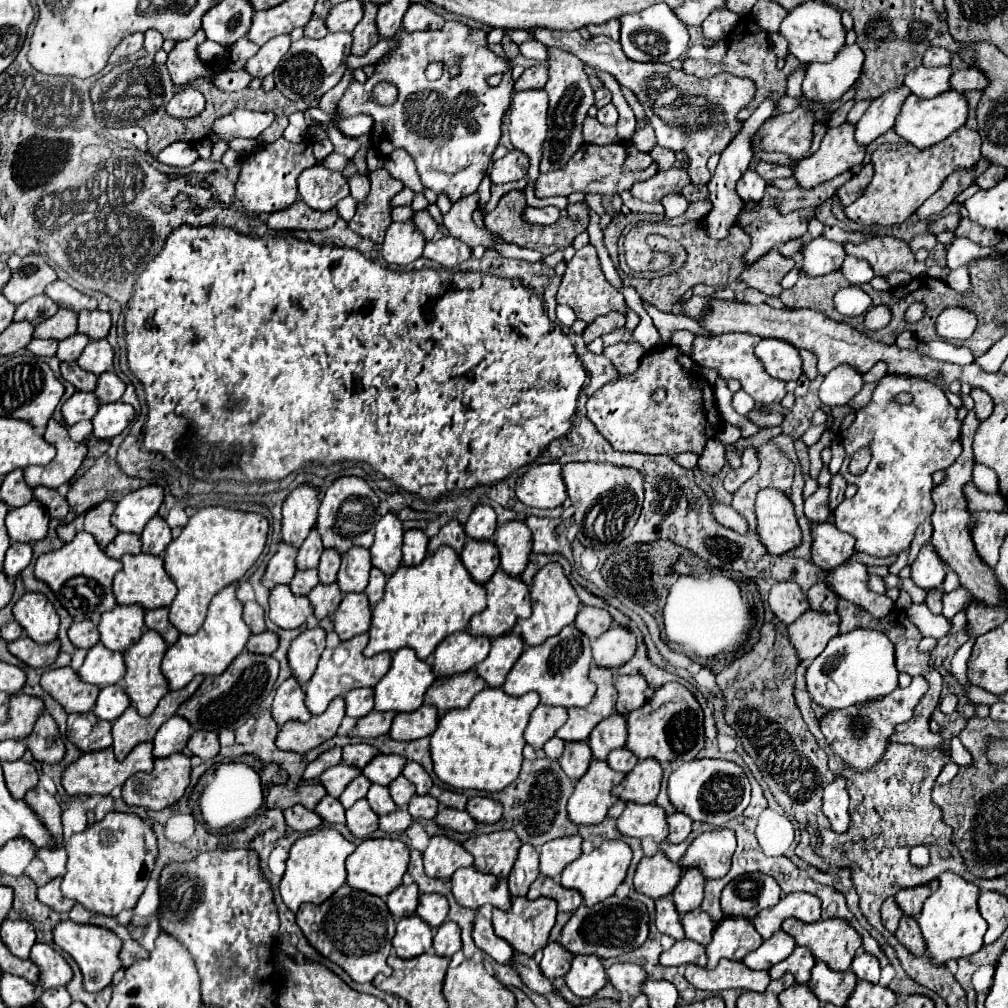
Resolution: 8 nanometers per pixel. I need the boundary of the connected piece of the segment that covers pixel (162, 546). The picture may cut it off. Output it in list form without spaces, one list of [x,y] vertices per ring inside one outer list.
[[[154,516],[142,532],[142,550],[148,554],[162,554],[172,542],[172,530],[162,516]]]

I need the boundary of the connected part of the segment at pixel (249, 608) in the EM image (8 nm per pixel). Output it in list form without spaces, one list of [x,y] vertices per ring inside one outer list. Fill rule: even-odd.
[[[256,600],[244,604],[244,620],[250,626],[252,634],[260,634],[260,632],[266,630],[266,624],[264,624],[264,608]]]

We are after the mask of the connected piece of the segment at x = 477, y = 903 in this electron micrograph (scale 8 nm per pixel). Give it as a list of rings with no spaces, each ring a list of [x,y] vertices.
[[[474,866],[460,868],[452,878],[452,892],[460,906],[480,908],[484,904],[508,910],[510,908],[510,890],[508,880],[478,872]]]

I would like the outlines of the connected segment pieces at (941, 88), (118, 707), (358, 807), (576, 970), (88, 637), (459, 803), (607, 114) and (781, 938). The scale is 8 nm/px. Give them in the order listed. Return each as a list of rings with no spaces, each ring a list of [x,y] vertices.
[[[920,66],[914,72],[908,72],[904,84],[916,96],[934,98],[950,88],[950,76],[952,76],[952,66],[936,66],[936,68]]]
[[[116,684],[104,686],[98,700],[96,700],[94,714],[100,716],[102,720],[114,722],[128,706],[130,706],[130,700],[128,700],[128,694],[124,692],[122,686],[116,686]]]
[[[358,800],[352,808],[346,810],[346,826],[356,838],[366,838],[378,830],[378,814],[370,808],[368,800]]]
[[[574,956],[570,972],[564,976],[566,986],[580,998],[594,996],[606,982],[606,970],[598,956]]]
[[[82,620],[74,622],[68,630],[68,636],[76,648],[92,648],[94,644],[100,642],[100,632],[98,626],[92,620]]]
[[[442,790],[442,794],[438,796],[438,802],[440,802],[442,806],[450,806],[450,808],[456,808],[456,810],[464,810],[468,798],[466,798],[464,794],[460,794],[460,792]]]
[[[606,104],[604,108],[600,108],[600,110],[598,110],[598,120],[600,120],[602,124],[614,126],[616,120],[618,120],[618,110],[616,110],[616,106],[614,106],[614,104]]]
[[[784,930],[774,932],[768,940],[762,942],[760,948],[752,950],[742,962],[752,970],[768,970],[774,964],[786,960],[796,948],[796,940],[788,936]]]

